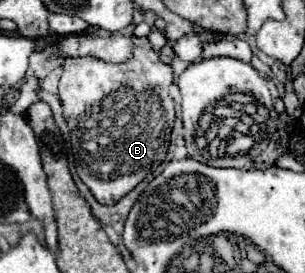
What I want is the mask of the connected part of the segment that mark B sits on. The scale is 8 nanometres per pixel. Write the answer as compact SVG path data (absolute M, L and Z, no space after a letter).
M137 37L135 57L121 65L113 65L95 57L77 57L63 61L59 97L63 103L63 117L67 121L73 121L69 123L69 129L75 169L101 205L115 205L163 163L169 147L171 127L175 121L173 99L169 97L169 85L173 83L173 77L173 69L159 59L159 51L155 51L147 39Z

